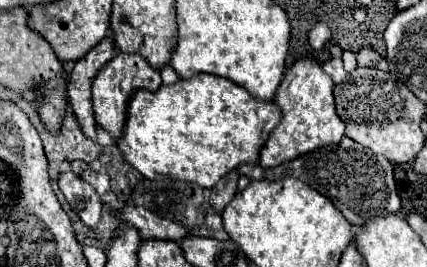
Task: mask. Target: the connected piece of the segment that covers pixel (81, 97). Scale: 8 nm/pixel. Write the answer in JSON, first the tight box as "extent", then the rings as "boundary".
{"extent":[68,38,116,142],"boundary":[[[104,38],[98,46],[94,46],[84,58],[80,58],[70,74],[68,80],[68,98],[70,106],[76,114],[82,132],[96,142],[96,120],[92,112],[92,82],[98,70],[116,56],[116,48],[112,38]]]}

